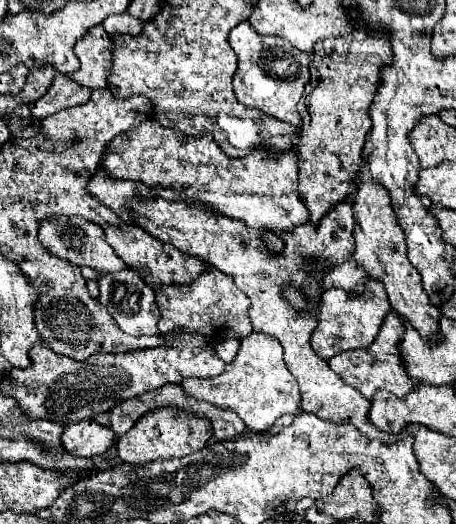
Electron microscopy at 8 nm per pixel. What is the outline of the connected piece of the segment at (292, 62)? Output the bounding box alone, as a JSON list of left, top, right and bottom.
[228,21,310,125]

